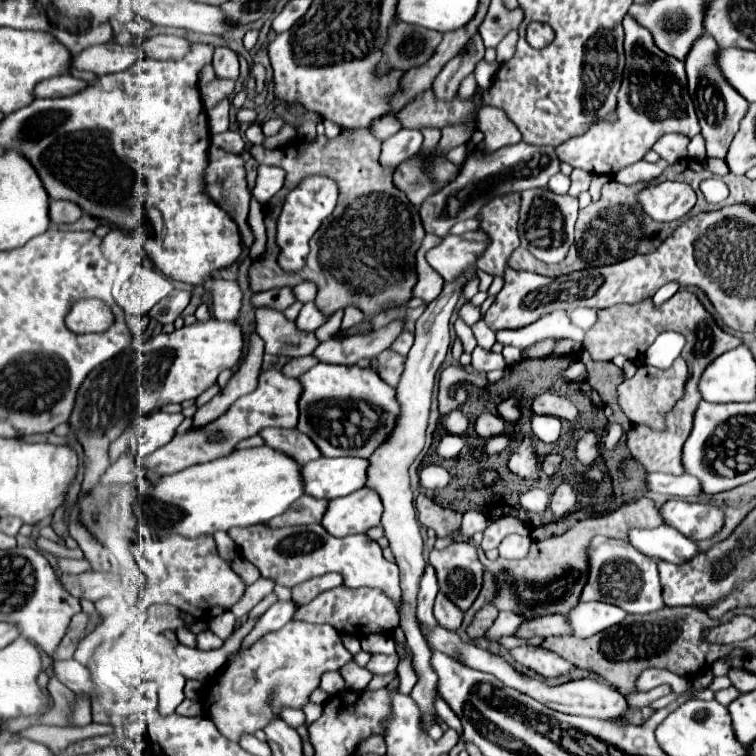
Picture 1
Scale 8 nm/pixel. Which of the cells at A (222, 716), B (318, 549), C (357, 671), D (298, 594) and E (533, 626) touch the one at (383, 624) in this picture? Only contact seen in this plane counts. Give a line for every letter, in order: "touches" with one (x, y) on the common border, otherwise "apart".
A: touches (319, 623)
B: touches (378, 590)
C: apart
D: touches (319, 594)
E: apart

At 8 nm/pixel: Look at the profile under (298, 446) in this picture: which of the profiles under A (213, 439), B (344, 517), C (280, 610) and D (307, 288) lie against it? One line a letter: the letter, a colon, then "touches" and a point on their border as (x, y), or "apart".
A: touches (277, 427)
B: apart
C: apart
D: apart

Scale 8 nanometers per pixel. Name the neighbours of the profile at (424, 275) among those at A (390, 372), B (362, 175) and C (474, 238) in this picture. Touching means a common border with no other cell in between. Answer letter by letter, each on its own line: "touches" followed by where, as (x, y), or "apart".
A: apart
B: touches (415, 266)
C: touches (431, 266)

